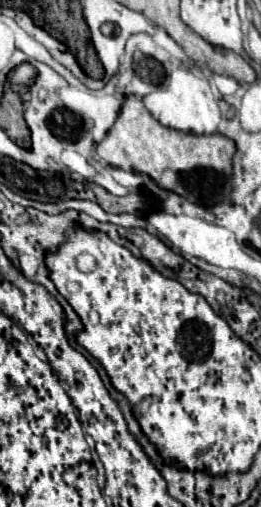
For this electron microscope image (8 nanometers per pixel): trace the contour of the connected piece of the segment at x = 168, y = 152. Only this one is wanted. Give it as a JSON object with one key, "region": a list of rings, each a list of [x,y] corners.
{"region":[[[133,95],[125,99],[117,121],[109,129],[107,137],[97,145],[97,155],[111,167],[117,167],[123,171],[147,173],[157,183],[161,181],[165,171],[171,171],[175,175],[175,183],[171,189],[187,197],[191,203],[197,203],[203,207],[211,207],[229,197],[231,193],[229,165],[231,165],[233,153],[235,153],[235,143],[227,139],[225,135],[219,135],[219,133],[213,133],[213,135],[187,133],[185,135],[183,131],[163,127],[145,109],[143,101]]]}

